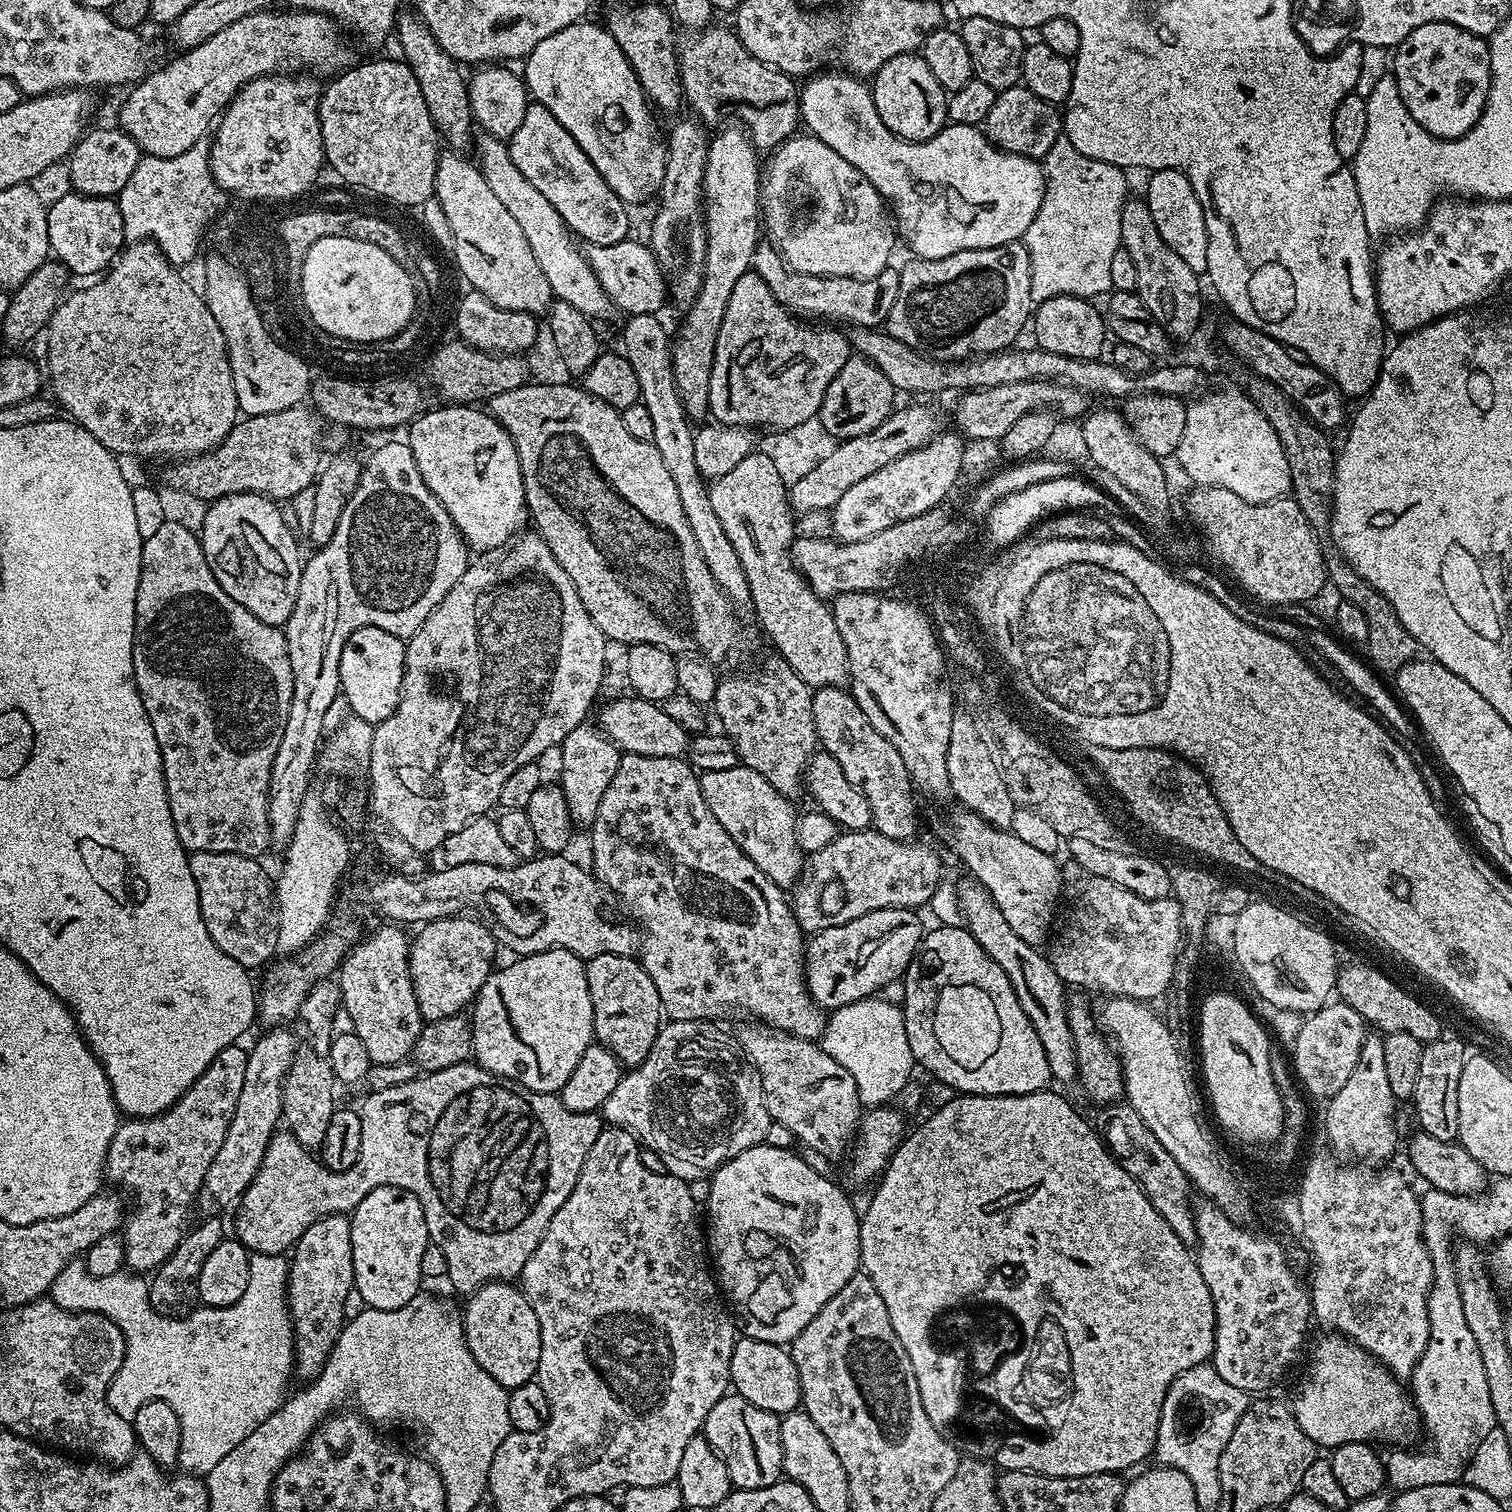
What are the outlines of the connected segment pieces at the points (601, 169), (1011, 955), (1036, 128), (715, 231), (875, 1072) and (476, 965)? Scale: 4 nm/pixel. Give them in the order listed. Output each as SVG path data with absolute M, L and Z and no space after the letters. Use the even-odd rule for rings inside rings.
M581 22L566 26L566 30L558 30L558 34L550 34L550 38L542 38L538 46L528 53L523 61L522 79L535 103L546 106L566 130L582 146L582 150L594 162L598 174L606 178L606 186L618 194L625 205L640 204L659 193L668 161L668 146L665 133L660 133L656 120L652 117L653 105L644 94L632 63L626 58L622 46L613 38L607 27L599 28L596 24Z
M964 878L960 885L955 885L954 891L968 932L978 942L978 946L982 946L982 950L986 950L986 954L990 954L990 958L1002 966L1006 978L1010 978L1010 986L1014 986L1014 994L1022 1010L1026 1010L1026 1018L1030 1018L1030 1026L1034 1026L1034 1034L1038 1034L1042 1050L1046 1050L1046 1062L1050 1062L1052 1080L1060 1084L1068 1084L1071 1080L1073 1083L1078 1076L1076 1047L1070 1034L1064 981L1058 978L1054 966L1037 945L1022 942L1022 938L1010 930L1010 922L1002 918L1002 910L998 910L994 898L990 898L990 894L977 880Z
M1017 86L997 95L990 114L986 114L982 131L995 148L1043 161L1055 140L1062 135L1062 116L1057 105L1046 103L1029 88Z
M721 127L721 132L708 141L704 175L704 221L708 223L704 282L695 303L687 309L688 317L680 328L680 337L675 337L672 345L674 382L678 386L684 409L692 418L709 415L710 374L718 342L718 326L722 326L722 314L726 314L726 302L730 302L734 282L750 271L754 250L762 240L762 160L760 164L756 157L758 149L747 131L743 127L735 127Z
M871 996L833 1009L825 1021L824 1033L820 1039L821 1047L854 1078L861 1103L867 1107L891 1103L891 1099L905 1088L912 1070L916 1068L909 1038L906 1037L903 1009L897 1003L894 1005L878 999Z
M461 914L445 920L430 920L417 932L420 933L414 936L408 950L408 965L414 994L418 998L420 1015L424 1017L425 1021L429 1021L450 1018L463 1013L475 1001L489 972L493 971L492 959L496 956L498 945L496 939L492 937L491 930L484 925L483 920L473 918L468 914Z

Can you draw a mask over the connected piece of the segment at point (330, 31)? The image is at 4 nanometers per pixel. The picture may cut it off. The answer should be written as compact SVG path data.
M303 10L272 11L238 18L226 30L206 38L206 42L181 51L181 56L165 68L149 71L129 91L132 93L120 108L118 124L134 138L143 155L174 158L184 154L209 135L218 117L236 97L236 91L252 80L287 69L284 67L295 60L300 67L297 69L311 70L324 78L335 77L353 63L349 37L331 16Z

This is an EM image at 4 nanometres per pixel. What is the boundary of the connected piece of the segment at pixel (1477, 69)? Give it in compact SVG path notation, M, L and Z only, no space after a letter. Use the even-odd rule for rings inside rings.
M1430 22L1426 26L1418 26L1418 30L1396 45L1394 55L1391 75L1396 77L1402 102L1406 110L1414 114L1414 122L1418 122L1418 126L1425 128L1431 136L1443 140L1458 138L1475 126L1484 109L1492 77L1488 40L1485 37L1475 36L1470 34L1470 30L1462 30L1446 22Z

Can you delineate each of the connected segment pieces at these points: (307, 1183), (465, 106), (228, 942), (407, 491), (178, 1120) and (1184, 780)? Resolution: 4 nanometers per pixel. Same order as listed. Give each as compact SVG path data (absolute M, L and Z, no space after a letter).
M465 1062L437 1072L420 1074L405 1084L390 1086L389 1089L384 1090L369 1091L367 1095L368 1097L358 1105L362 1122L362 1147L358 1149L358 1162L354 1162L350 1170L341 1172L330 1170L309 1149L300 1145L298 1138L294 1138L287 1130L280 1130L273 1134L266 1146L266 1154L262 1158L262 1166L258 1174L250 1182L250 1186L234 1208L237 1232L235 1235L240 1243L248 1249L249 1253L261 1252L279 1256L296 1245L302 1238L302 1234L306 1234L306 1230L314 1226L314 1222L318 1222L322 1217L350 1214L358 1206L358 1202L362 1202L362 1198L370 1194L370 1190L378 1190L378 1186L401 1186L402 1184L407 1192L414 1194L414 1198L418 1198L418 1202L422 1202L422 1210L426 1214L428 1239L431 1243L437 1244L442 1254L446 1254L448 1267L446 1280L447 1283L452 1283L454 1291L471 1294L479 1290L483 1284L515 1281L526 1266L530 1254L534 1254L538 1242L542 1242L542 1234L546 1234L546 1226L550 1226L550 1218L554 1218L562 1202L570 1198L576 1185L576 1173L584 1164L590 1146L594 1146L594 1141L598 1139L598 1134L602 1130L601 1113L566 1110L566 1106L562 1106L559 1095L550 1092L535 1092L518 1082L494 1074L475 1062Z
M404 10L396 17L394 29L395 39L400 39L399 55L414 70L414 78L418 78L418 86L422 86L422 98L426 98L426 110L430 110L430 118L436 124L436 130L440 133L443 143L448 144L449 149L464 150L474 140L474 121L472 107L468 97L469 81L464 80L461 65L438 46L434 34L424 25L424 19L416 15L415 11Z
M193 852L188 857L190 874L194 874L194 886L198 886L198 906L210 930L210 938L222 950L230 954L234 962L255 970L277 955L278 914L274 880L259 859L242 854L225 852Z
M403 439L392 440L389 444L384 444L381 448L374 449L372 457L363 461L358 490L354 490L350 502L346 502L346 510L342 510L342 518L338 518L338 530L334 530L334 538L330 538L330 542L326 547L315 549L311 554L313 556L309 560L307 557L300 574L298 602L294 602L294 614L290 614L287 625L284 628L284 636L288 639L290 670L294 674L294 690L290 698L290 714L286 714L286 727L282 730L282 742L278 742L278 754L274 754L274 766L270 766L268 825L272 835L271 847L273 849L277 848L277 850L287 848L290 838L294 834L294 826L298 826L298 810L302 810L302 802L310 795L311 788L308 787L312 784L312 767L318 764L318 757L321 755L322 745L326 739L324 723L328 720L328 711L331 710L336 696L338 700L338 697L341 695L340 663L342 662L342 646L346 646L350 634L354 634L354 630L362 630L363 628L381 628L387 632L393 632L395 636L410 638L424 625L426 618L430 618L430 614L439 606L442 598L446 598L446 594L450 594L454 582L458 582L458 578L462 578L462 574L470 563L470 549L464 543L464 537L460 535L460 531L454 526L450 514L446 514L446 506L442 506L442 502L438 502L438 498L430 490L430 486L426 486L426 482L422 482L422 474L418 474L418 466L414 462L414 454L410 450L408 443Z
M234 1042L222 1050L194 1086L162 1114L128 1118L117 1127L104 1159L104 1176L121 1184L116 1186L125 1193L132 1192L122 1235L124 1263L133 1273L155 1273L174 1254L190 1227L188 1215L194 1212L206 1170L230 1130L230 1118L234 1118L234 1106L238 1106L238 1093L246 1079L248 1048L240 1046Z
M1100 748L1097 749L1096 756L1102 764L1103 776L1142 825L1166 840L1242 872L1260 875L1265 873L1266 869L1258 858L1239 841L1216 795L1195 765L1179 763L1172 755L1151 749Z

